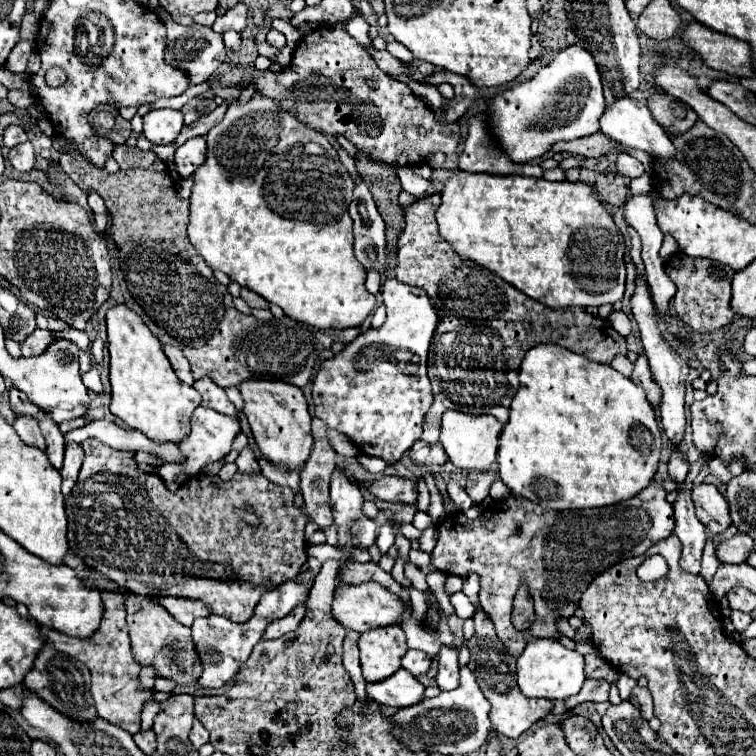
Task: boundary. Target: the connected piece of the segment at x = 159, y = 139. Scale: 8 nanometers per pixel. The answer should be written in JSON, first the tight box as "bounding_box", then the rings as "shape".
{"bounding_box":[143,110,181,144],"shape":[[[151,110],[143,116],[143,134],[153,144],[173,144],[181,128],[181,110]]]}

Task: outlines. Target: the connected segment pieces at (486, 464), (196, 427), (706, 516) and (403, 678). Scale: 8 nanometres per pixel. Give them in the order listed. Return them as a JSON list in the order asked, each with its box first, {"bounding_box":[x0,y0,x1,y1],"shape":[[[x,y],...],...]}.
[{"bounding_box":[441,410,503,470],"shape":[[[447,410],[441,422],[441,444],[449,460],[463,470],[489,470],[497,460],[497,440],[503,430],[503,424],[489,414],[463,414],[457,410]]]},{"bounding_box":[157,406,239,483],"shape":[[[199,406],[193,412],[193,418],[191,418],[191,434],[183,442],[179,442],[179,450],[187,456],[187,466],[185,464],[165,463],[157,471],[157,474],[165,483],[174,482],[179,474],[195,476],[203,466],[225,458],[229,454],[231,444],[233,444],[237,434],[239,434],[239,420],[235,416],[233,418],[231,416],[223,416],[219,412],[213,412],[213,410],[207,410],[207,408]]]},{"bounding_box":[693,482,731,536],"shape":[[[703,482],[693,486],[693,504],[699,522],[709,530],[711,536],[717,536],[731,526],[729,504],[715,484]]]},{"bounding_box":[365,668,423,708],"shape":[[[399,668],[395,674],[379,680],[379,682],[367,682],[365,686],[367,696],[373,698],[379,704],[395,706],[395,708],[407,708],[423,698],[423,686],[411,672],[405,668]]]}]

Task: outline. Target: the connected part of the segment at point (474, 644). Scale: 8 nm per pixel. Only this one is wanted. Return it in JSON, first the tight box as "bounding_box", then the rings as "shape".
{"bounding_box":[467,612,553,738],"shape":[[[475,612],[473,620],[475,620],[475,636],[471,640],[467,640],[467,648],[471,652],[469,668],[479,678],[477,682],[481,686],[485,698],[491,702],[489,718],[493,722],[493,730],[505,738],[519,738],[527,728],[531,728],[537,720],[545,718],[553,710],[553,702],[539,700],[539,698],[527,698],[521,694],[517,680],[515,680],[515,658],[507,656],[503,644],[499,642],[499,638],[495,634],[495,628],[493,628],[489,616],[483,612]]]}

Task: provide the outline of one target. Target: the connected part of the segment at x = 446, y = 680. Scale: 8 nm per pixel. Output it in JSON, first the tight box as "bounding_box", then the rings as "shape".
{"bounding_box":[437,646,459,690],"shape":[[[443,646],[439,652],[439,674],[437,686],[441,690],[453,690],[459,686],[459,664],[457,664],[457,650]]]}

